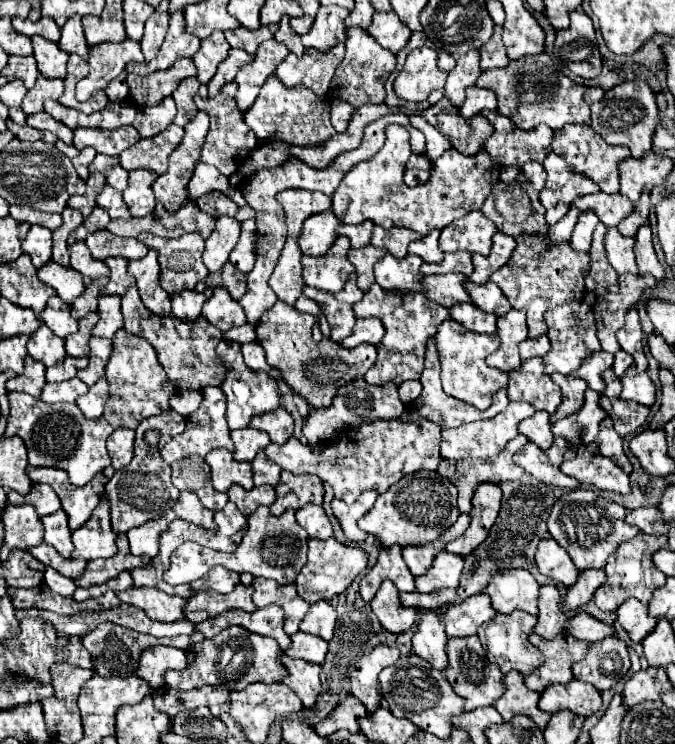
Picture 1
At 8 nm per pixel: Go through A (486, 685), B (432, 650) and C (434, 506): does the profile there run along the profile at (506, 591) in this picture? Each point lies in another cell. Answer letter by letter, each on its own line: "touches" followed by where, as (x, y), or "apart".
A: apart
B: apart
C: apart

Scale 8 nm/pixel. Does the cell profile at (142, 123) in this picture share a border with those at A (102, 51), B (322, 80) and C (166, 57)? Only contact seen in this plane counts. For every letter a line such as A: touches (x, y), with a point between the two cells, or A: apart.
A: apart
B: apart
C: apart

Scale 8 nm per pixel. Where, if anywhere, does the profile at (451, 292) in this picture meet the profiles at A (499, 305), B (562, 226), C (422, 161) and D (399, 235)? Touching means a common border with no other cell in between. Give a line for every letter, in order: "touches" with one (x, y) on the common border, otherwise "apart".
A: touches (467, 291)
B: apart
C: apart
D: apart

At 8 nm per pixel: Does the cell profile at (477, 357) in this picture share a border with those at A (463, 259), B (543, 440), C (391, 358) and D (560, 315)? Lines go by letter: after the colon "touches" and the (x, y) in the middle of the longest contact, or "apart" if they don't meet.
A: apart
B: apart
C: touches (440, 324)
D: apart

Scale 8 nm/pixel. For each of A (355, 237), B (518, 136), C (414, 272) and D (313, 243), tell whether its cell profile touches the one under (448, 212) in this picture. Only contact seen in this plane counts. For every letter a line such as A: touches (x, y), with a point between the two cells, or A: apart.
A: touches (364, 220)
B: touches (492, 158)
C: apart
D: touches (335, 215)

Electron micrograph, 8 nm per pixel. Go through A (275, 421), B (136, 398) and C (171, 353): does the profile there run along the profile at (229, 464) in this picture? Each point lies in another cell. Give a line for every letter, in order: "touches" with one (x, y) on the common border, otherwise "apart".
A: apart
B: apart
C: apart

